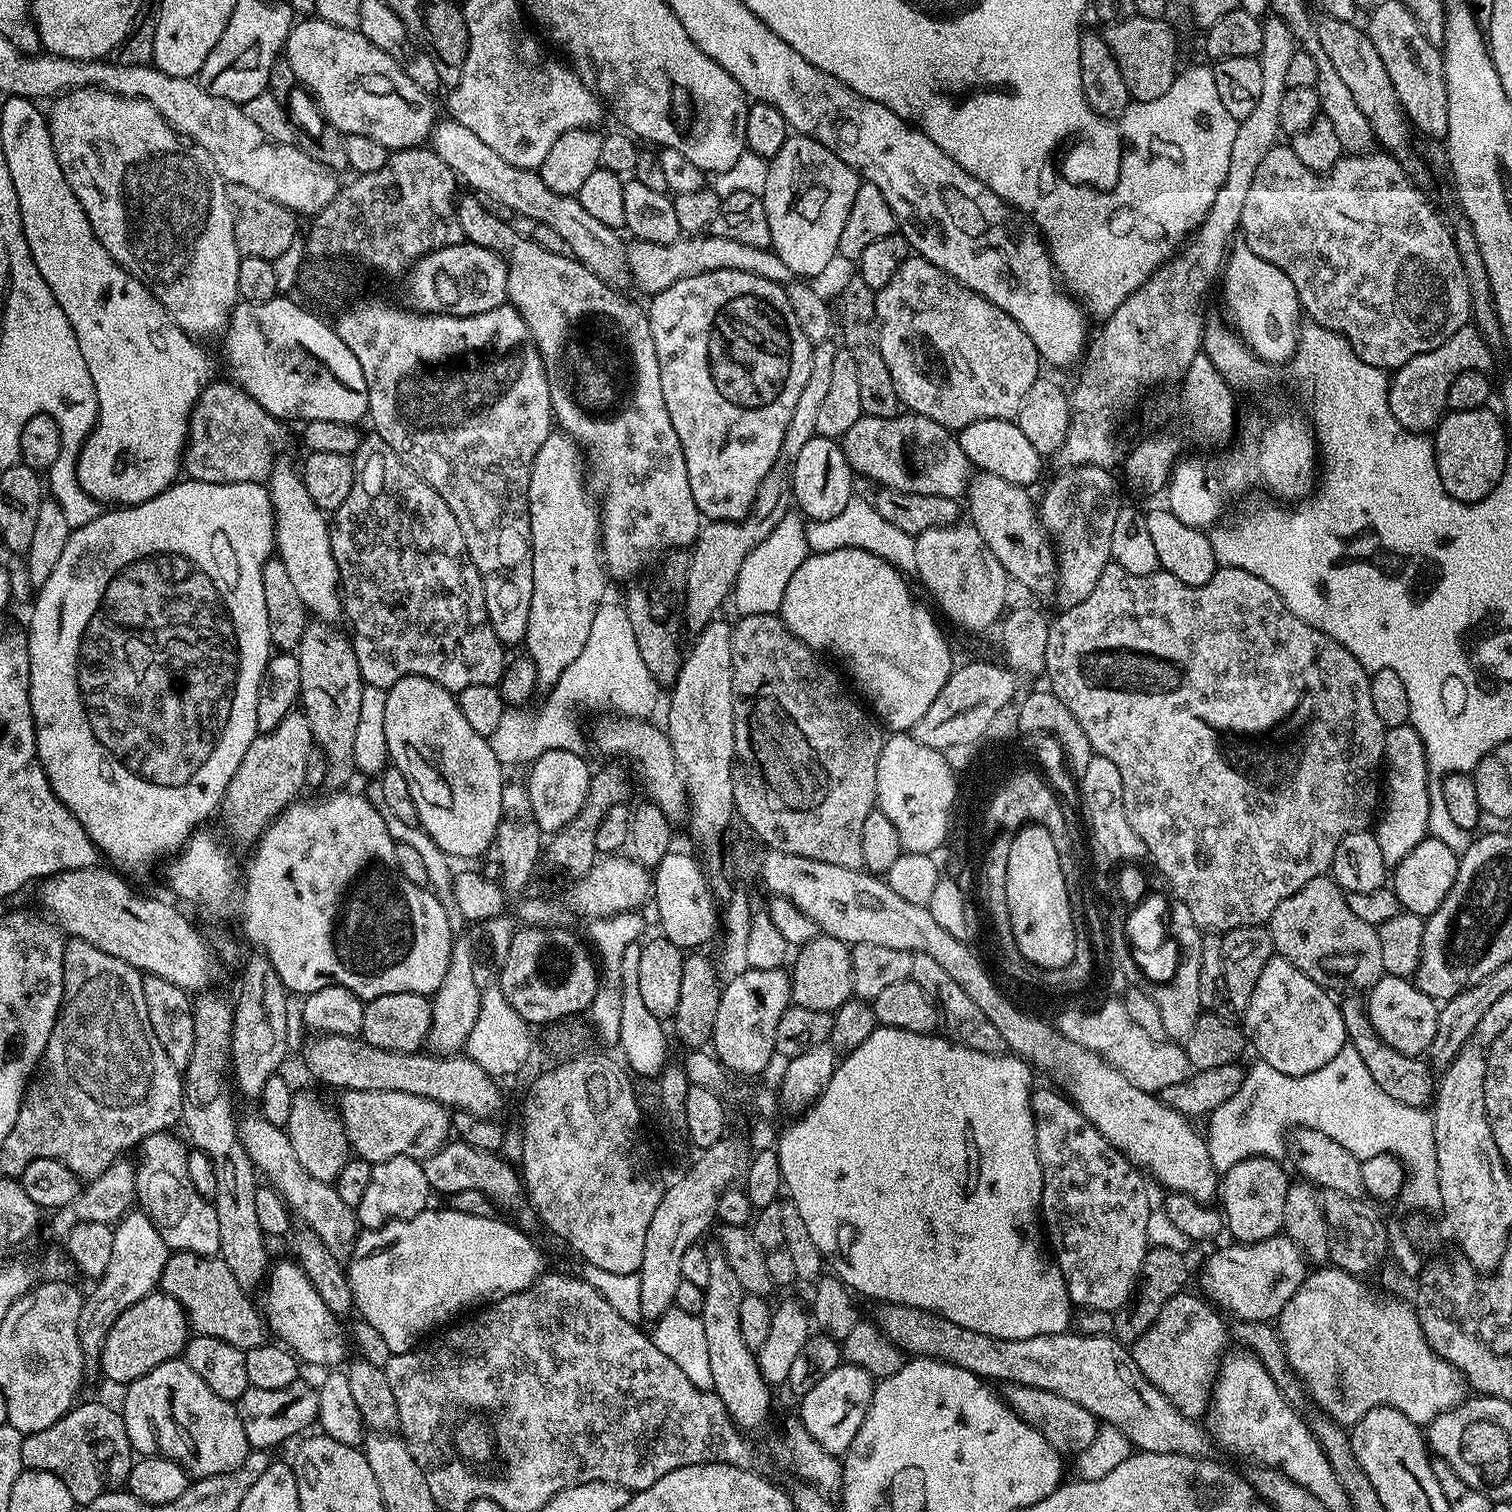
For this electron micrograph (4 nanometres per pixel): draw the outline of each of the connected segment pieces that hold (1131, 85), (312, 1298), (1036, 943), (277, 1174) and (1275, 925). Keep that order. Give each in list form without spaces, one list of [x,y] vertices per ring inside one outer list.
[[[1139,15],[1126,18],[1126,22],[1114,22],[1103,29],[1106,46],[1118,62],[1118,70],[1126,82],[1126,90],[1133,101],[1150,102],[1162,98],[1166,90],[1178,79],[1176,68],[1176,36],[1167,19],[1144,18]]]
[[[295,1263],[280,1264],[271,1269],[271,1279],[276,1279],[272,1284],[272,1320],[270,1316],[270,1328],[277,1332],[279,1339],[283,1341],[287,1347],[296,1353],[297,1357],[305,1365],[308,1364],[324,1364],[328,1360],[328,1320],[330,1314],[326,1310],[326,1302],[322,1302],[322,1298],[318,1298],[318,1290],[308,1281],[308,1277],[298,1271]]]
[[[1038,823],[1020,828],[1010,842],[1010,856],[1006,867],[1006,899],[1009,907],[1009,922],[1020,957],[1039,968],[1066,966],[1075,952],[1075,920],[1071,914],[1071,898],[1068,896],[1066,878],[1047,829]]]
[[[253,1114],[239,1121],[240,1141],[250,1158],[250,1162],[256,1167],[257,1173],[264,1176],[269,1185],[280,1193],[292,1214],[299,1220],[303,1227],[308,1228],[318,1238],[322,1238],[324,1245],[333,1254],[341,1258],[352,1255],[352,1245],[355,1244],[358,1235],[358,1221],[353,1208],[346,1206],[342,1198],[338,1198],[335,1187],[329,1181],[310,1178],[306,1170],[298,1162],[294,1154],[294,1146],[290,1146],[290,1138],[285,1129],[266,1122],[264,1117]]]
[[[1331,875],[1310,878],[1302,890],[1290,894],[1286,902],[1278,902],[1266,927],[1275,955],[1298,966],[1302,974],[1322,988],[1371,990],[1385,975],[1377,925],[1362,922],[1351,912],[1344,889],[1337,886]]]

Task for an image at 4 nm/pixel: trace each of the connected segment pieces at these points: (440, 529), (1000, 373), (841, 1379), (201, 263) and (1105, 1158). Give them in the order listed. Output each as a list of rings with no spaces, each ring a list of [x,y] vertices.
[[[369,434],[363,437],[362,451],[355,457],[354,467],[356,476],[352,480],[350,494],[346,494],[346,502],[342,502],[342,506],[338,506],[336,511],[331,513],[328,533],[330,550],[334,550],[334,562],[340,575],[342,608],[346,613],[346,620],[348,616],[349,626],[352,627],[352,632],[350,631],[352,649],[358,658],[358,670],[365,685],[389,689],[394,686],[394,682],[407,676],[430,678],[435,684],[453,694],[466,690],[466,686],[499,685],[506,663],[506,655],[504,656],[506,648],[494,634],[494,626],[490,626],[490,618],[486,614],[486,594],[482,590],[482,578],[470,558],[466,538],[462,538],[462,526],[458,526],[454,510],[450,510],[450,506],[442,502],[442,494],[438,494],[434,486],[430,486],[418,473],[410,470],[410,466],[406,466],[406,462],[402,462],[402,458],[398,458],[398,454],[390,450],[390,446],[381,436]]]
[[[909,255],[908,259],[902,262],[902,266],[898,266],[898,274],[894,274],[894,278],[890,278],[890,282],[886,282],[886,286],[877,291],[876,306],[878,322],[881,323],[882,357],[885,358],[886,367],[894,380],[894,390],[899,403],[909,413],[929,416],[934,422],[938,422],[938,426],[949,430],[959,430],[970,426],[970,422],[979,420],[1015,421],[1018,410],[1022,410],[1022,398],[1026,398],[1030,386],[1034,386],[1034,382],[1041,379],[1042,357],[1038,354],[1034,342],[1030,342],[1030,334],[1026,334],[1026,330],[1022,330],[1022,326],[1018,326],[1018,322],[1014,322],[1014,318],[1006,314],[1006,310],[998,310],[994,302],[982,298],[982,294],[972,292],[969,288],[963,288],[953,276],[948,276],[941,268],[934,266],[928,260],[923,260],[920,256]]]
[[[841,1362],[837,1368],[830,1370],[830,1374],[826,1374],[826,1378],[822,1378],[822,1382],[818,1382],[818,1386],[814,1386],[814,1390],[799,1397],[798,1419],[803,1422],[810,1438],[822,1446],[822,1450],[834,1457],[843,1457],[854,1442],[854,1434],[862,1430],[862,1422],[866,1418],[866,1410],[870,1410],[876,1386],[877,1381],[866,1370]]]
[[[74,88],[62,96],[55,97],[51,101],[52,112],[47,113],[48,129],[54,146],[54,154],[58,158],[58,166],[62,166],[62,174],[66,174],[66,182],[70,182],[70,190],[82,202],[82,210],[86,210],[86,218],[90,218],[90,226],[106,246],[106,250],[114,259],[122,265],[135,280],[141,280],[147,288],[155,294],[158,302],[172,315],[172,320],[184,331],[187,336],[204,342],[207,336],[219,337],[228,327],[228,319],[232,317],[232,310],[240,300],[238,290],[238,266],[240,265],[240,251],[234,238],[234,222],[232,221],[232,207],[228,205],[228,199],[224,193],[226,181],[220,175],[220,171],[214,166],[214,158],[202,150],[193,142],[180,135],[167,124],[145,100],[135,100],[129,96],[119,96],[113,92],[107,92],[104,88]]]
[[[1037,1087],[1032,1094],[1032,1117],[1036,1120],[1036,1153],[1044,1179],[1040,1199],[1042,1228],[1050,1245],[1051,1255],[1064,1275],[1066,1290],[1073,1305],[1080,1310],[1114,1314],[1133,1299],[1136,1291],[1140,1267],[1150,1247],[1146,1222],[1153,1205],[1148,1201],[1148,1188],[1144,1185],[1145,1177],[1141,1169],[1121,1154],[1076,1109],[1067,1095],[1052,1088]]]

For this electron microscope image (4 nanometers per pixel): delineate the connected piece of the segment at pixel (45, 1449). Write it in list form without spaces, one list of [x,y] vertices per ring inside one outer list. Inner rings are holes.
[[[92,1400],[89,1404],[77,1403],[54,1426],[46,1426],[46,1430],[30,1432],[22,1442],[22,1462],[27,1470],[42,1470],[46,1474],[54,1474],[54,1478],[62,1478],[66,1490],[70,1490],[73,1505],[83,1506],[94,1502],[94,1498],[102,1498],[102,1494],[123,1489],[128,1483],[128,1475],[134,1463],[132,1443],[126,1434],[126,1422],[119,1411],[116,1412],[108,1404],[99,1404]]]

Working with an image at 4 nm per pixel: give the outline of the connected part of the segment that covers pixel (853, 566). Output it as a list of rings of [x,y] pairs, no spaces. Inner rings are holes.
[[[842,548],[812,552],[794,571],[778,611],[784,625],[807,648],[817,654],[829,652],[848,667],[853,682],[868,699],[867,707],[874,713],[875,719],[885,729],[892,728],[888,730],[896,734],[907,733],[914,722],[926,714],[926,709],[934,703],[934,698],[938,698],[942,686],[946,686],[954,671],[952,648],[932,617],[933,609],[919,604],[912,597],[911,586],[904,580],[907,580],[905,573],[870,550]]]

